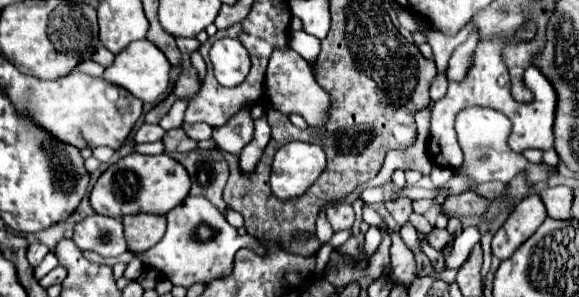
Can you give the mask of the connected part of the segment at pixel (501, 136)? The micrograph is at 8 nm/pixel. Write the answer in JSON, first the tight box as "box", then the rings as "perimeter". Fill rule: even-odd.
{"box":[455,108,557,184],"perimeter":[[[467,108],[457,116],[455,130],[459,136],[459,144],[463,148],[463,154],[465,154],[465,162],[459,168],[455,168],[455,174],[469,176],[477,184],[491,182],[491,180],[511,182],[517,174],[525,174],[525,180],[529,184],[539,184],[539,182],[547,182],[553,176],[551,172],[557,170],[557,166],[549,166],[545,162],[533,164],[523,154],[513,152],[507,146],[507,139],[511,133],[511,122],[504,114],[497,114],[497,110]]]}

